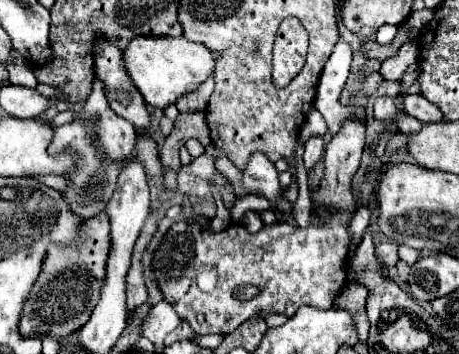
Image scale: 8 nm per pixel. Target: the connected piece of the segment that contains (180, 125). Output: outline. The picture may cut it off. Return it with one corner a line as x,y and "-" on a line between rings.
204,113
178,115
178,119
174,123
174,131
166,137
166,143
160,151
160,155
162,155
160,159
162,159
164,167
168,167
168,179
164,179
164,183
162,183
164,189
170,189
170,191
176,189
176,179
172,179
172,171
176,171
176,167
180,167
178,151
188,139
198,139
204,147
210,145
210,133
208,133

